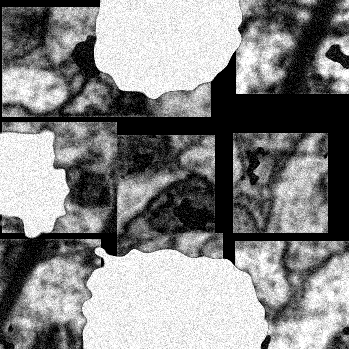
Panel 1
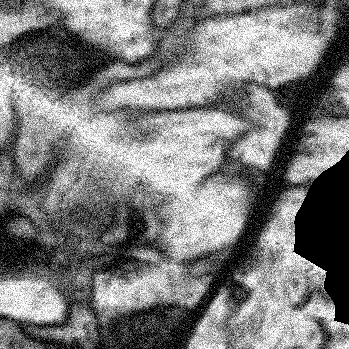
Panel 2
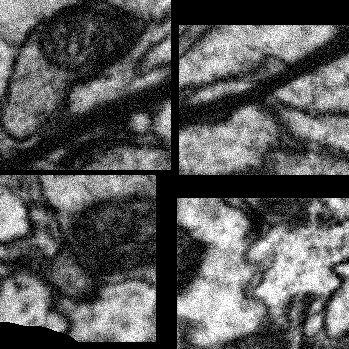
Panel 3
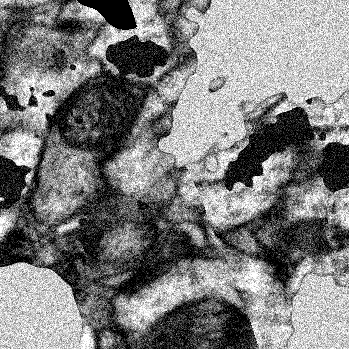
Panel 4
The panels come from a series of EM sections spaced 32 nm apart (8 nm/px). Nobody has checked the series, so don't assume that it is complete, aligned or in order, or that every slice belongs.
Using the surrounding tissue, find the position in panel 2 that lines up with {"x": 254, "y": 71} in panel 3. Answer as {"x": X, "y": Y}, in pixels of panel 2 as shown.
{"x": 234, "y": 100}

